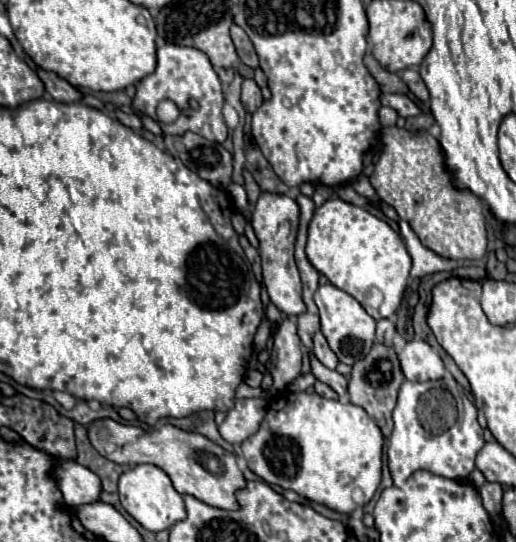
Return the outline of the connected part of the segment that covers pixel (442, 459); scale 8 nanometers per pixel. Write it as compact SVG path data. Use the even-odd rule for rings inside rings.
M452 378L436 382L404 382L392 418L394 430L388 446L388 468L394 486L402 486L416 470L428 470L452 480L466 478L474 470L474 458L484 446L484 436L476 420L476 406ZM458 398L462 402L462 416Z

